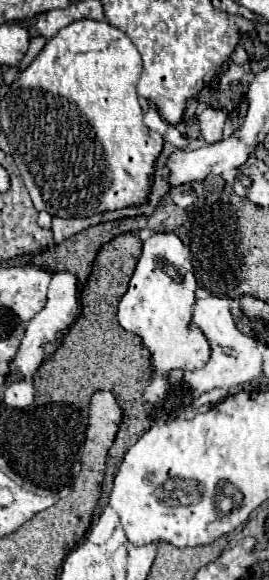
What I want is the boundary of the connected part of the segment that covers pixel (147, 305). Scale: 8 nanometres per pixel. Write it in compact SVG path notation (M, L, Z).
M157 233L143 242L143 254L131 276L129 288L119 302L119 324L137 334L151 352L151 364L159 370L189 368L197 370L209 360L209 342L201 330L191 328L191 310L195 302L195 276L187 250L174 233Z

